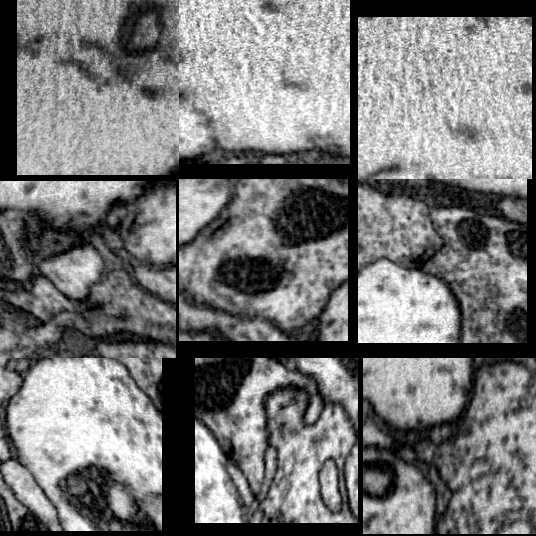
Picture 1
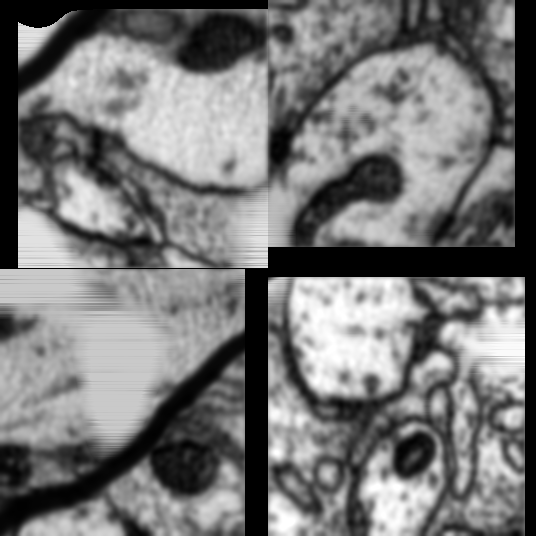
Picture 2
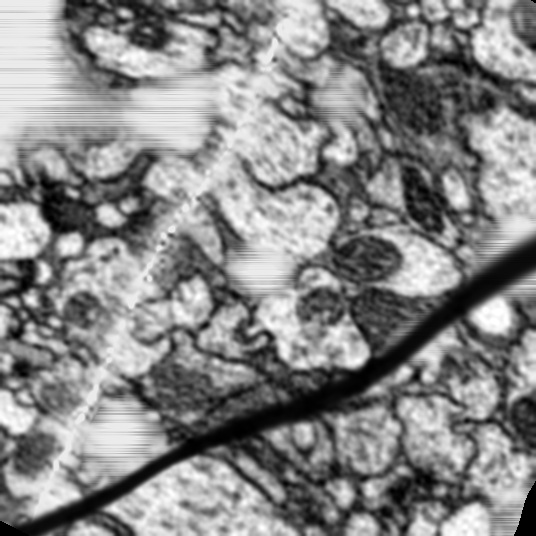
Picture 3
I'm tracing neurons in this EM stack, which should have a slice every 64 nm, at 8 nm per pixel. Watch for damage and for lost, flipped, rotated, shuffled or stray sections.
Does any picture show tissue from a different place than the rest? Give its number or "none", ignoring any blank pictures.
3

